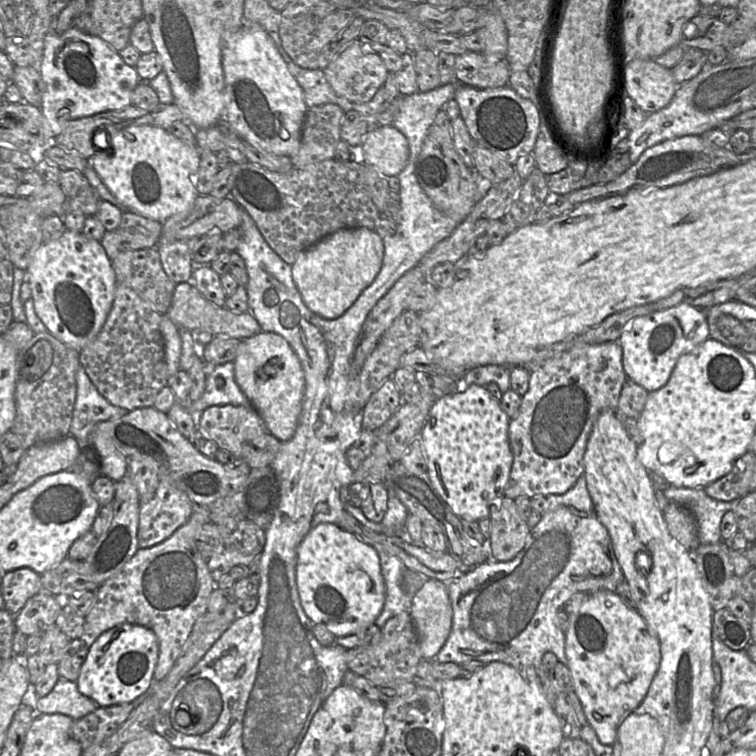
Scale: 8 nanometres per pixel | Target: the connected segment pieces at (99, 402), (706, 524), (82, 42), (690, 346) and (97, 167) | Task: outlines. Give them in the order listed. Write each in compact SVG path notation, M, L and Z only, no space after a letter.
M84 368L76 371L76 400L69 435L79 443L80 449L89 448L88 437L97 423L123 417L128 411L108 402L96 389Z
M670 486L664 491L670 503L687 507L694 515L700 544L722 541L721 520L726 512L734 509L736 501L720 501L706 495L704 488L678 488Z
M75 27L62 34L53 29L47 33L38 71L45 84L40 104L44 145L54 144L54 138L73 120L131 105L132 92L141 82L136 68L126 64L118 51Z
M688 303L635 318L622 332L618 343L622 348L623 369L628 378L649 393L662 388L679 358L691 352L709 338L704 312Z
M150 125L105 126L104 131L108 135L108 148L97 151L87 162L124 210L163 224L171 216L192 209L198 197L195 185L200 150L196 146Z

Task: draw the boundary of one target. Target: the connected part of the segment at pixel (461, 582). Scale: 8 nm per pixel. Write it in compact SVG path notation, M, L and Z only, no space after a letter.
M584 475L564 494L547 496L548 508L540 522L530 530L522 551L512 560L499 562L488 559L461 576L443 581L452 605L451 631L434 660L439 663L463 664L477 660L483 664L501 661L515 667L539 667L546 652L554 653L558 661L567 665L566 635L557 623L557 613L575 593L615 591L625 579L616 558L612 540L599 521L587 488Z

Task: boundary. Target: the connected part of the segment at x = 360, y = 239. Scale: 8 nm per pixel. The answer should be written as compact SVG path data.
M340 229L301 251L292 266L293 281L305 305L325 319L342 316L375 280L384 257L384 240L372 229Z

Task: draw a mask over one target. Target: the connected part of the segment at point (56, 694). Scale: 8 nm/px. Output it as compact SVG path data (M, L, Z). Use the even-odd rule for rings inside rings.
M59 678L53 689L36 700L36 708L42 714L60 713L73 720L93 712L98 705L81 694L75 681Z

